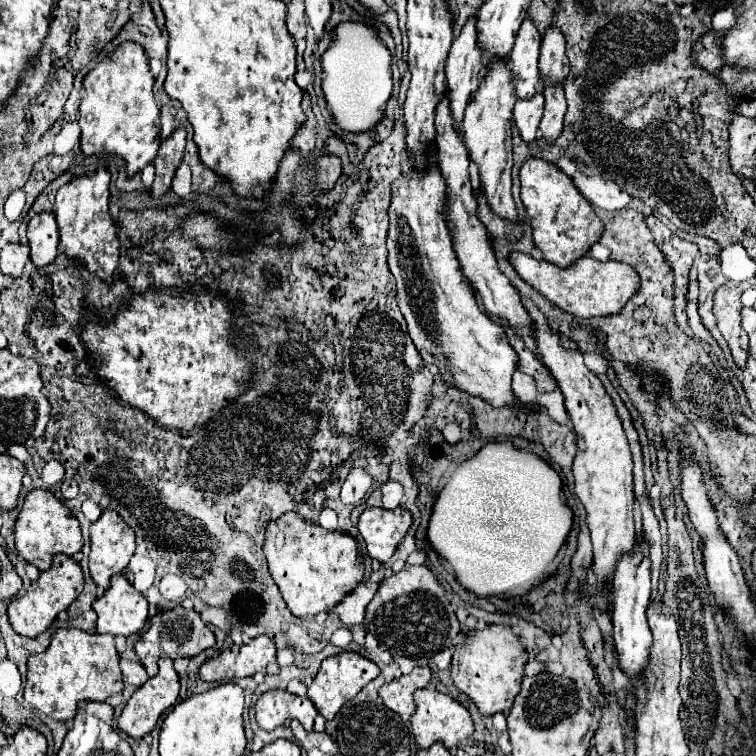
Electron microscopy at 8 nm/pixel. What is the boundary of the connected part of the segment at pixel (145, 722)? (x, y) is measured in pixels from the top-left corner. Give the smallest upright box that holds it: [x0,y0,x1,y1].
[118,656,180,738]

